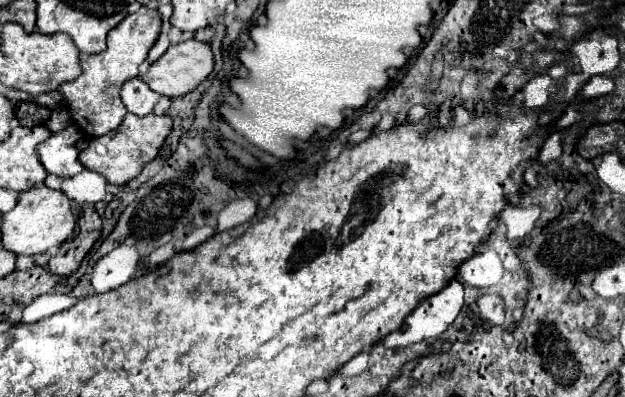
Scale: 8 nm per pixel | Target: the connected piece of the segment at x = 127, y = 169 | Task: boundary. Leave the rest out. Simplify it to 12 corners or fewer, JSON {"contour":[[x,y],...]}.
{"contour":[[126,114],[80,162],[124,186],[156,158],[168,116]]}

